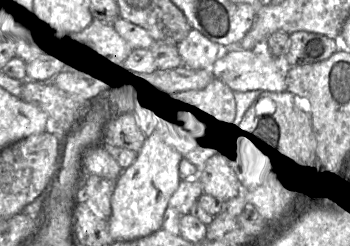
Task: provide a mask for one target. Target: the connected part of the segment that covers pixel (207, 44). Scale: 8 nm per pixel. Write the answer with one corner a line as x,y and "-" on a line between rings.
192,28
187,37
178,44
183,64
191,69
211,69
221,56
224,47

